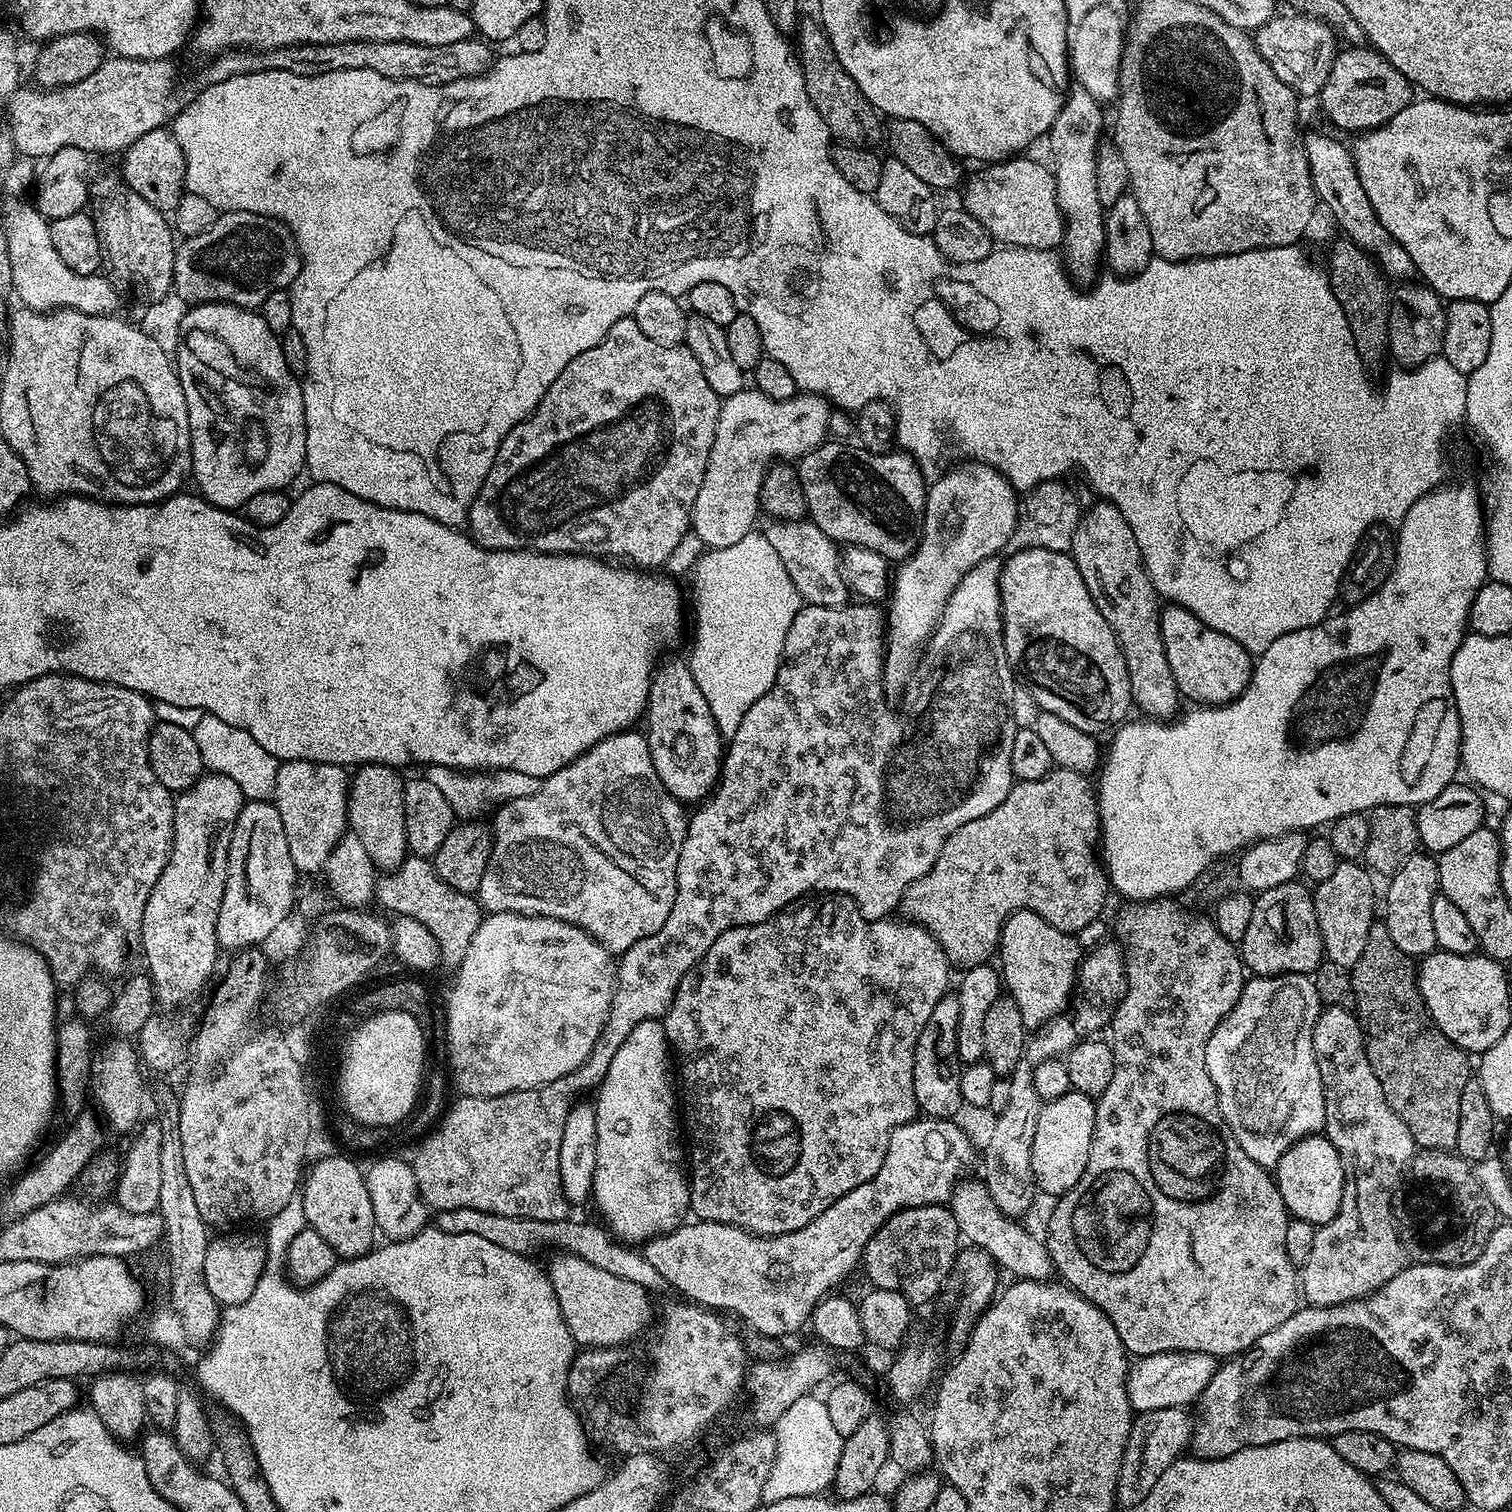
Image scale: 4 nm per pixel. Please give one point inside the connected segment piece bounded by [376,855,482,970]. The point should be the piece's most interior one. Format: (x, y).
(413, 889)

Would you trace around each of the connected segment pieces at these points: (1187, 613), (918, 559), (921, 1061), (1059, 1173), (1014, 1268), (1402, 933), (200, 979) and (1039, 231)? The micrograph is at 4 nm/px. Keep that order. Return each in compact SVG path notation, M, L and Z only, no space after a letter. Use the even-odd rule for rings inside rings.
M1168 604L1160 614L1160 633L1166 650L1166 662L1174 670L1174 682L1185 701L1193 700L1196 706L1219 706L1236 700L1246 690L1254 667L1253 653L1248 652L1234 638L1206 626L1190 610L1180 604Z
M983 462L967 463L968 464L960 464L957 468L950 469L941 480L936 480L933 484L931 481L930 487L928 488L926 510L924 511L924 527L920 530L920 541L918 542L918 546L913 550L911 556L897 567L900 568L897 572L895 569L894 575L890 580L890 599L886 604L886 647L884 649L884 694L889 698L895 698L895 696L902 695L904 687L908 684L908 679L910 679L909 684L913 679L914 673L917 671L918 665L922 659L922 653L928 643L928 639L931 638L932 631L936 629L937 622L942 618L946 602L950 598L950 594L954 594L958 582L962 582L962 578L966 578L966 574L970 570L974 570L974 566L978 566L978 562L991 560L997 554L1005 551L1008 539L1016 531L1018 521L1022 516L1021 501L1016 501L1016 496L1018 497L1017 489L1013 488L1012 484L1000 471L997 470L997 468L991 468L990 465Z
M946 994L934 1006L930 1019L914 1050L914 1098L917 1109L928 1118L952 1118L962 1108L960 1099L960 1073L962 1065L956 1055L956 1035L958 1034L958 998Z
M1070 1090L1062 1094L1062 1098L1047 1101L1038 1114L1038 1126L1034 1130L1034 1146L1032 1147L1032 1169L1037 1189L1051 1198L1065 1196L1082 1178L1086 1170L1086 1162L1090 1158L1090 1146L1096 1129L1096 1100L1084 1093Z
M961 1179L956 1189L952 1192L950 1207L954 1214L961 1237L970 1243L973 1247L981 1248L984 1252L990 1254L992 1259L1004 1271L1008 1270L1010 1275L1017 1279L1023 1280L1047 1280L1053 1275L1054 1269L1052 1259L1048 1253L1047 1243L1028 1232L1024 1227L1020 1226L1020 1222L1007 1217L1004 1212L998 1210L998 1206L994 1202L994 1198L990 1194L990 1190L985 1186L983 1179L968 1180Z
M1417 854L1406 858L1401 868L1392 873L1387 884L1388 893L1382 896L1382 922L1390 938L1394 938L1394 946L1398 946L1402 954L1413 958L1423 958L1437 951L1433 921L1434 898L1440 892L1440 865L1437 857Z
M215 774L201 776L198 782L194 782L194 786L175 797L172 849L158 882L154 882L154 890L150 890L138 937L139 943L144 943L144 960L148 963L146 972L152 977L157 1005L176 1008L194 999L207 986L216 968L216 952L220 948L216 937L218 910L226 890L230 838L245 802L242 790L238 790L238 782L234 782L234 778Z
M1009 158L989 163L963 185L965 212L991 234L997 245L1009 248L1056 250L1064 242L1064 216L1056 197L1056 178L1047 163Z

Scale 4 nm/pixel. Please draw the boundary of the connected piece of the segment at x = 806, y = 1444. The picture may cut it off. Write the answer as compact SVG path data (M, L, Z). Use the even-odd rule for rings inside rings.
M815 1395L804 1396L774 1425L776 1461L770 1470L770 1478L764 1487L764 1500L781 1500L799 1496L819 1496L832 1488L832 1479L838 1470L838 1458L842 1458L844 1437L834 1430L830 1414L823 1399Z

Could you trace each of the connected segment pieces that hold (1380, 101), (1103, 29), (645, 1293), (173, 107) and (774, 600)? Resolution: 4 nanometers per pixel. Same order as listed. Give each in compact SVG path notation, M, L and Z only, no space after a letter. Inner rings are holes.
M1348 46L1337 51L1330 78L1326 78L1326 86L1322 86L1318 103L1334 127L1359 134L1390 122L1390 118L1394 118L1394 114L1402 111L1413 99L1413 85L1385 56L1368 46Z
M1111 5L1094 8L1073 27L1069 37L1069 69L1075 81L1101 104L1119 97L1120 64L1124 56L1126 26Z
M556 1254L546 1271L554 1286L554 1294L558 1298L558 1306L566 1324L570 1326L572 1337L577 1345L588 1348L617 1348L619 1344L631 1344L648 1323L653 1323L654 1308L649 1289L638 1286L634 1282L626 1282L626 1278L617 1278L586 1262L586 1258L578 1258L567 1254Z
M113 55L111 58L105 59L104 64L98 66L98 70L94 70L94 74L90 74L90 78L82 78L82 82L74 82L68 88L55 90L37 90L35 87L32 87L32 89L27 88L27 86L17 88L16 93L6 102L6 108L8 108L8 124L6 124L6 128L7 131L12 133L12 141L17 153L21 157L40 156L39 158L47 158L54 155L56 151L62 150L63 147L77 147L78 150L89 154L95 154L95 152L123 153L131 144L138 142L138 138L142 138L142 134L150 134L150 130L165 127L179 113L182 107L182 99L180 100L179 94L176 93L176 68L172 63L171 59L139 60L138 58Z
M753 530L746 534L746 538L741 538L739 542L734 542L734 546L725 548L714 548L703 553L705 556L696 564L696 569L692 572L692 600L696 603L696 641L692 644L692 653L686 656L688 669L694 674L694 682L698 682L698 690L702 690L702 698L706 698L706 706L710 706L710 714L718 726L721 737L730 738L742 726L742 718L746 718L746 710L762 694L766 694L776 681L776 675L780 669L780 662L784 659L784 643L786 634L790 630L790 622L800 613L802 601L794 582L790 582L790 574L786 574L786 566L782 566L782 558L774 554L774 546L766 542L763 531Z

